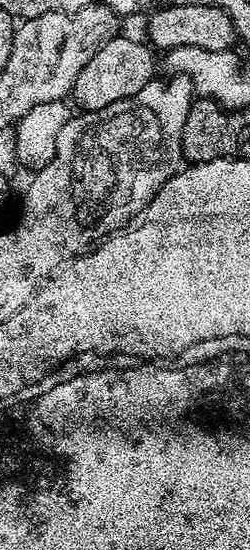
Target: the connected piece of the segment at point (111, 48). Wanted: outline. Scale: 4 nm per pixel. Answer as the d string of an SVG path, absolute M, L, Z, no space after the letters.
M116 36L109 39L97 52L93 52L93 60L81 68L81 76L77 76L73 98L80 111L109 108L109 104L117 104L117 100L125 100L129 96L137 96L145 84L155 77L156 51L146 41L134 42L131 38Z

